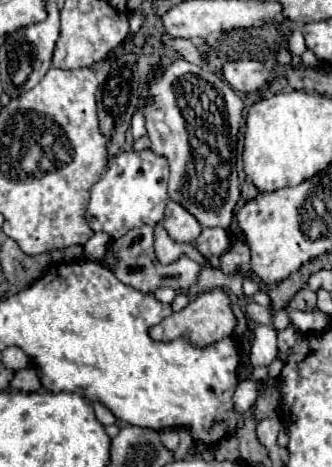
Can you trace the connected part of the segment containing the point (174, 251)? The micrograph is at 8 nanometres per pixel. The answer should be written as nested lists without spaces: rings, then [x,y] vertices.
[[[161,225],[155,227],[155,239],[157,239],[157,243],[155,243],[157,257],[159,257],[163,263],[171,263],[171,261],[175,261],[181,253],[189,253],[191,257],[197,257],[197,259],[201,261],[201,255],[199,255],[193,247],[175,243],[175,241],[167,235],[167,231],[165,231]]]

